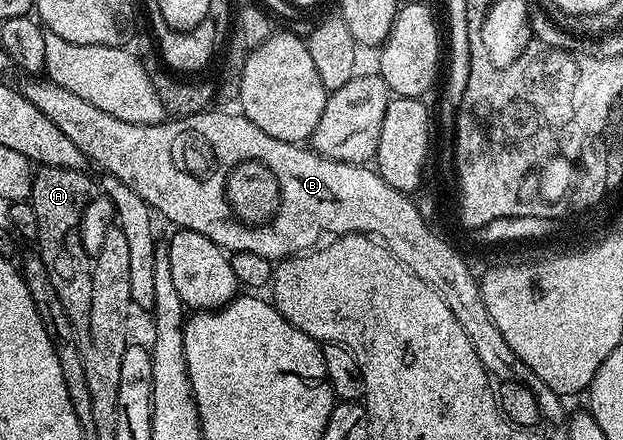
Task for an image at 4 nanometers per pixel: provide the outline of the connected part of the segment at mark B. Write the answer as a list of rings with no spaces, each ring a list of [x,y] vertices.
[[[29,76],[24,79],[25,83],[20,83],[19,89],[23,96],[27,96],[27,100],[31,100],[31,104],[35,104],[35,108],[39,108],[39,112],[43,112],[43,116],[47,116],[47,120],[51,120],[51,124],[56,124],[59,129],[71,139],[79,148],[79,152],[83,152],[86,159],[98,162],[102,166],[105,174],[113,174],[122,182],[127,184],[127,188],[131,188],[131,192],[136,192],[138,196],[143,196],[143,200],[148,204],[149,209],[161,214],[169,222],[174,222],[174,227],[183,230],[194,230],[203,236],[207,236],[207,240],[211,240],[216,246],[221,247],[226,252],[238,254],[239,252],[255,252],[255,256],[263,256],[270,260],[284,260],[299,254],[312,251],[318,245],[317,233],[320,230],[326,230],[327,233],[333,234],[329,236],[344,236],[347,234],[368,234],[377,239],[378,242],[395,255],[402,264],[413,273],[419,280],[423,280],[432,290],[439,292],[441,299],[447,304],[447,308],[451,308],[451,312],[455,312],[455,320],[459,320],[459,325],[463,327],[463,332],[467,332],[467,340],[471,340],[471,348],[475,348],[475,356],[479,356],[479,360],[485,366],[488,372],[498,383],[502,382],[518,382],[523,384],[531,392],[531,396],[535,396],[535,404],[539,404],[539,412],[542,419],[547,423],[557,422],[561,417],[566,417],[567,411],[561,407],[563,402],[562,395],[557,394],[547,384],[543,384],[543,380],[539,380],[539,376],[535,376],[535,372],[531,372],[531,368],[527,368],[527,364],[523,364],[523,360],[519,360],[519,356],[515,356],[515,352],[511,352],[511,348],[507,344],[507,340],[503,340],[503,332],[499,332],[499,328],[495,328],[495,320],[491,320],[491,312],[487,312],[487,304],[483,304],[483,296],[481,295],[481,283],[478,275],[469,271],[469,266],[464,262],[466,260],[463,254],[454,249],[450,249],[450,241],[445,238],[441,239],[436,229],[425,222],[420,214],[418,203],[412,197],[403,192],[399,192],[395,188],[391,188],[391,184],[387,184],[387,180],[383,180],[376,169],[370,168],[365,164],[356,162],[340,162],[339,160],[331,160],[330,158],[322,158],[316,150],[306,148],[304,145],[295,142],[284,142],[283,140],[275,140],[275,136],[267,136],[267,132],[263,132],[263,128],[255,128],[255,124],[251,124],[251,120],[247,120],[244,114],[234,112],[228,114],[225,110],[217,110],[218,108],[210,108],[202,114],[195,116],[187,116],[186,118],[173,118],[172,120],[162,120],[155,124],[131,124],[119,120],[115,116],[111,116],[111,112],[103,112],[103,108],[95,108],[95,104],[87,104],[87,100],[83,100],[80,96],[75,96],[75,92],[67,92],[67,88],[59,88],[59,84],[48,80],[38,80],[36,77]]]

